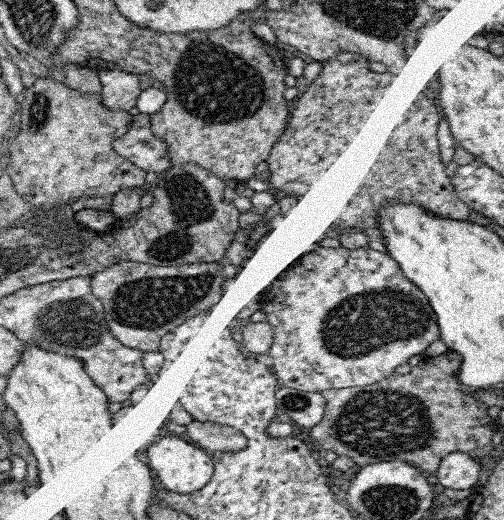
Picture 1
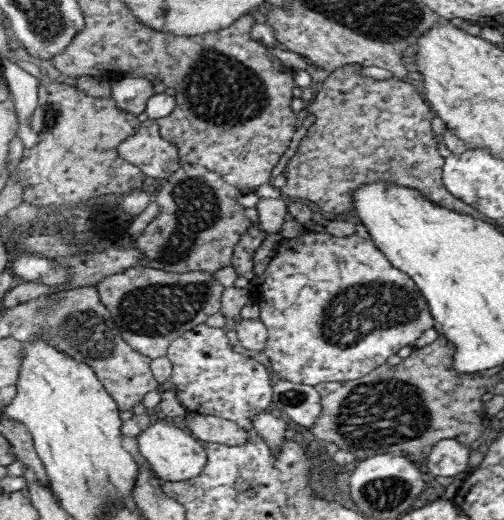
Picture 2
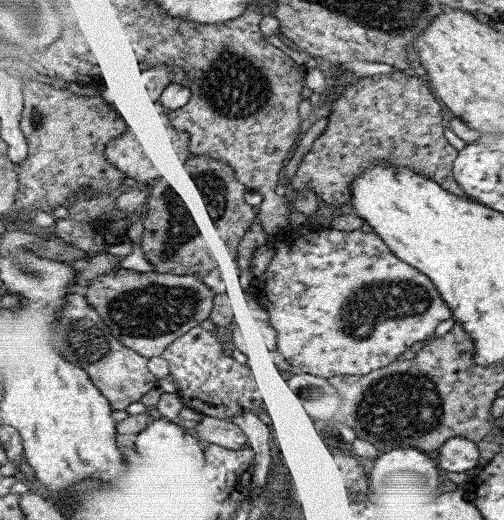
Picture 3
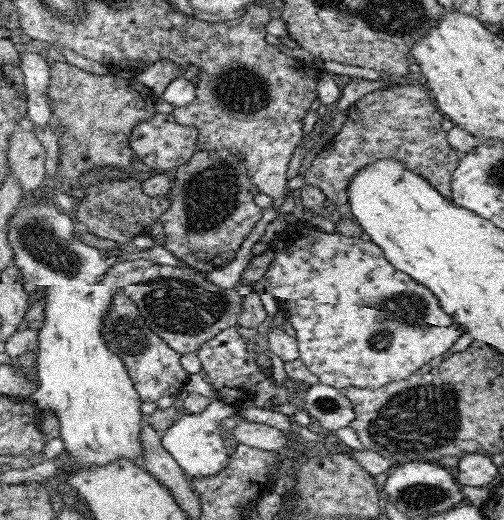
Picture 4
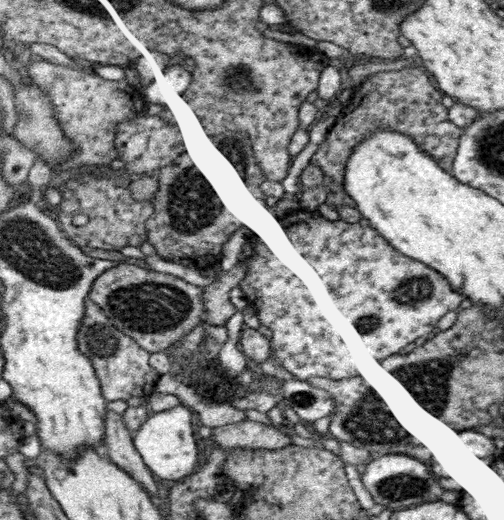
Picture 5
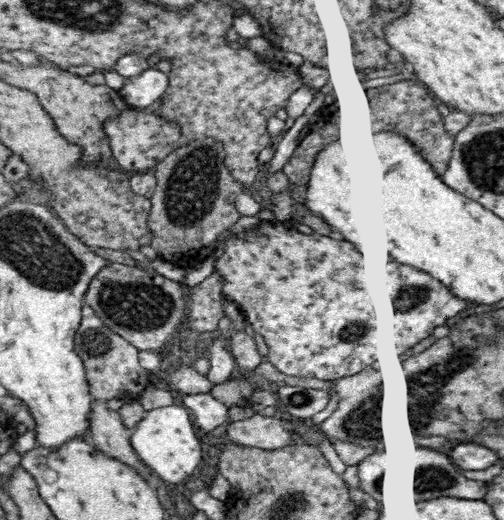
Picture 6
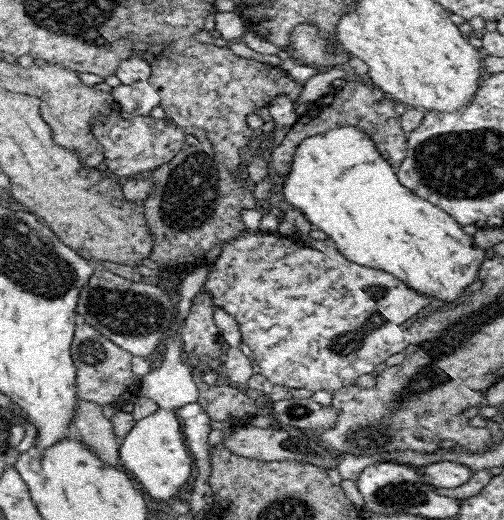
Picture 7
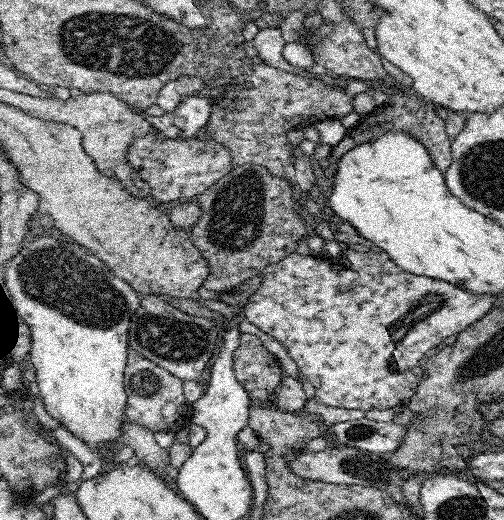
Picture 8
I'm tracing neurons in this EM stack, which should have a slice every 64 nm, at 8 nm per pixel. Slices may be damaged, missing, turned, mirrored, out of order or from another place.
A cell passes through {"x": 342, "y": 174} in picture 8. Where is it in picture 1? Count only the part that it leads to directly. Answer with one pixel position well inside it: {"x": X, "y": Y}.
{"x": 484, "y": 292}

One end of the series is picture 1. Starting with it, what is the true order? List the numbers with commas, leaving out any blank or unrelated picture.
1, 2, 3, 4, 5, 6, 7, 8

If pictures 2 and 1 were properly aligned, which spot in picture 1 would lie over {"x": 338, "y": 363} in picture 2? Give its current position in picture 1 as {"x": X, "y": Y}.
{"x": 345, "y": 370}

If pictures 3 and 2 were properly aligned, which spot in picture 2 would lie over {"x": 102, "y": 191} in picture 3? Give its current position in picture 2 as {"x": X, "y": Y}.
{"x": 112, "y": 187}

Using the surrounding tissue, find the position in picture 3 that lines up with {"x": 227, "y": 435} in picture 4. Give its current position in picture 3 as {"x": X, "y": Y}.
{"x": 200, "y": 435}

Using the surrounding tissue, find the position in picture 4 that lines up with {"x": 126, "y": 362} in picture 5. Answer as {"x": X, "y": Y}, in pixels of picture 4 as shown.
{"x": 157, "y": 360}

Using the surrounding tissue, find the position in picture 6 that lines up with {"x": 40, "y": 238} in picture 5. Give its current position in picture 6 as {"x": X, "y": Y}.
{"x": 41, "y": 237}

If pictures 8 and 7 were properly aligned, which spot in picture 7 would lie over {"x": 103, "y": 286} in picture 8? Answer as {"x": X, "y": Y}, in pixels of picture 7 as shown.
{"x": 55, "y": 253}

